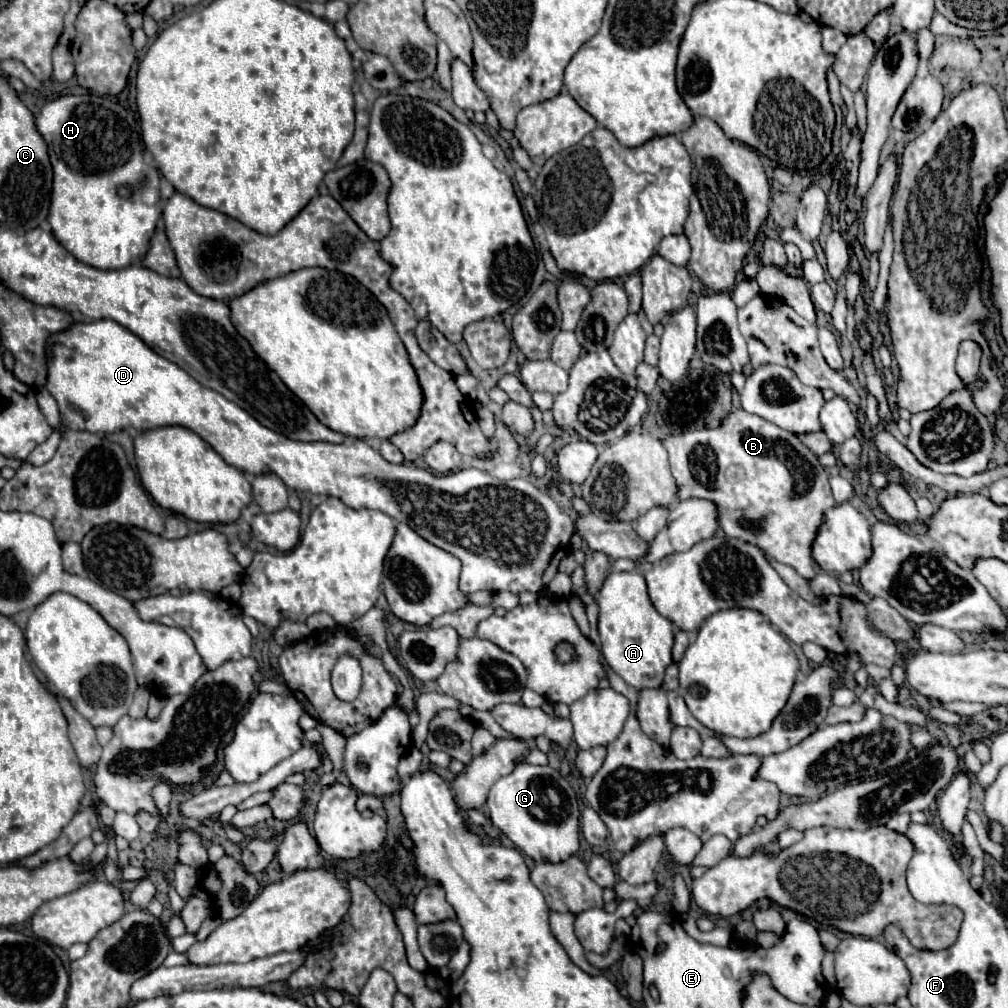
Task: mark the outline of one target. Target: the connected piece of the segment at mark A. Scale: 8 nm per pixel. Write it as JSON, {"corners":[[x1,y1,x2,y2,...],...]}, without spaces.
{"corners":[[612,571,598,593,598,633,604,659,628,685,636,689,656,689,662,685,664,671,672,663,674,625,662,617,646,591,646,581,636,571]]}

